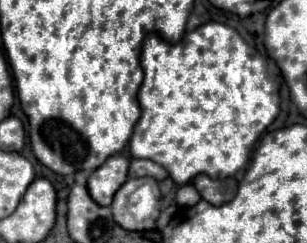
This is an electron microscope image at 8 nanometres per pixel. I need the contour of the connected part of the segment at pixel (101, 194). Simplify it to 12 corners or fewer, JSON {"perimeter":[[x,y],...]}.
{"perimeter":[[108,157],[88,177],[88,193],[110,205],[130,161]]}

